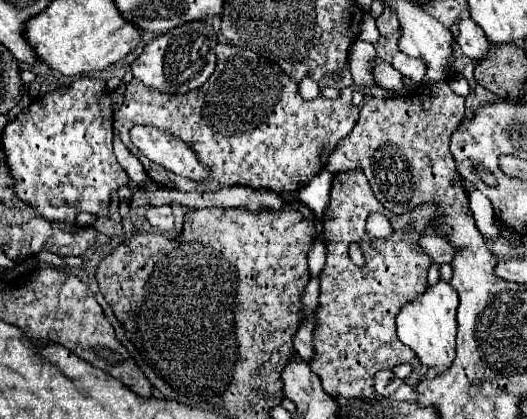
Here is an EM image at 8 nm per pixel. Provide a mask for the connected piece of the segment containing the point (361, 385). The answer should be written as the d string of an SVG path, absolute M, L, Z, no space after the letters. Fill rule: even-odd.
M349 169L341 171L333 177L333 187L331 187L331 201L323 217L323 235L325 235L325 247L327 247L327 263L325 269L319 275L319 305L315 309L315 331L313 331L313 359L309 361L309 367L313 373L319 375L321 385L327 395L331 397L369 397L373 389L373 375L381 369L393 369L399 363L413 363L417 355L399 341L395 335L395 315L399 313L401 305L417 297L427 289L427 269L431 265L431 257L427 253L421 253L421 245L417 241L421 235L425 235L427 225L431 225L433 217L437 217L437 205L419 205L417 209L395 215L389 213L377 197L373 197L373 189L361 173L361 169ZM371 213L383 213L389 217L393 235L387 239L375 239L367 233L365 223ZM405 223L413 225L413 233L403 233ZM351 243L361 243L361 251L365 257L365 265L357 267L351 257L349 257L349 245Z

